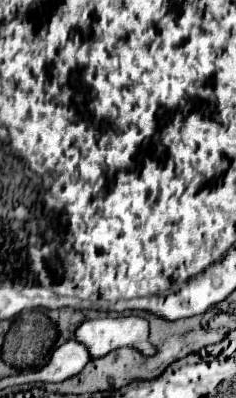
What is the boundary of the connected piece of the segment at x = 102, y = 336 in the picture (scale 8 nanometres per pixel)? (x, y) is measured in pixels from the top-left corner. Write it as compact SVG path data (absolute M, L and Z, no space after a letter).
M99 317L85 321L75 331L75 341L85 345L89 359L101 359L107 353L131 347L143 357L155 354L155 347L148 341L149 325L143 317Z

